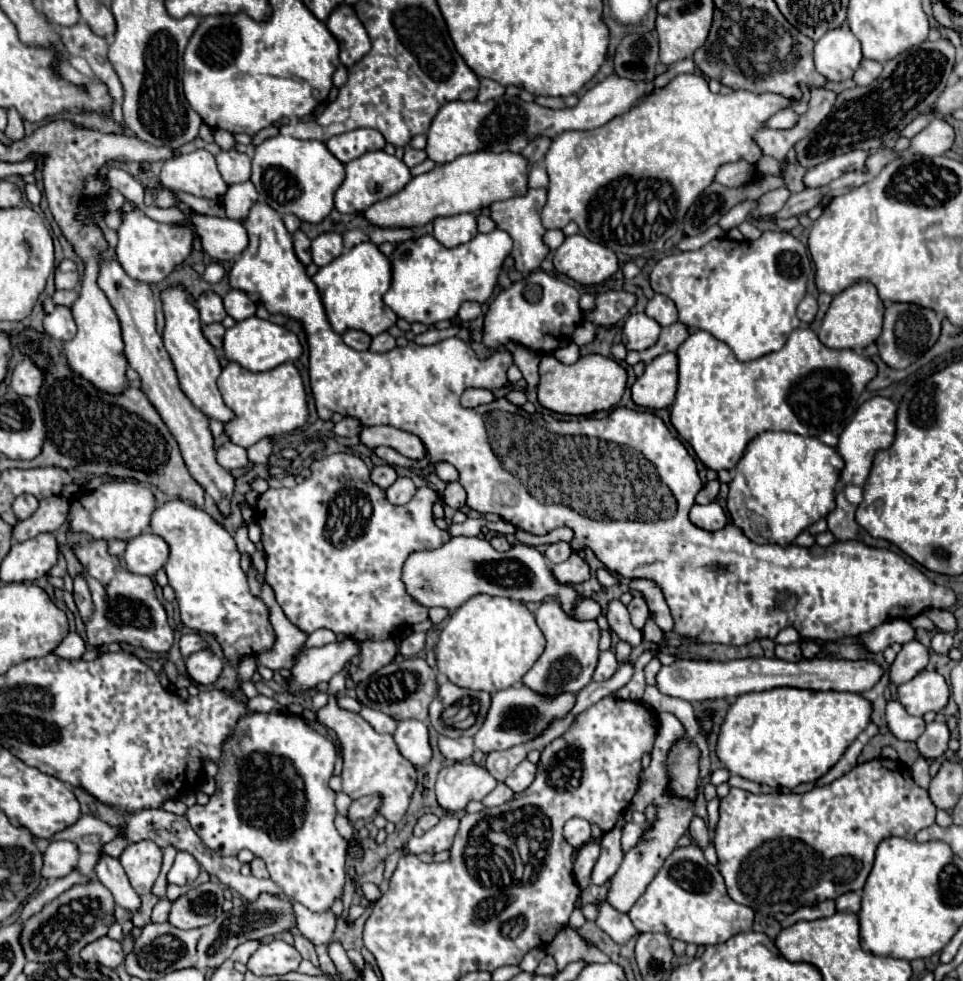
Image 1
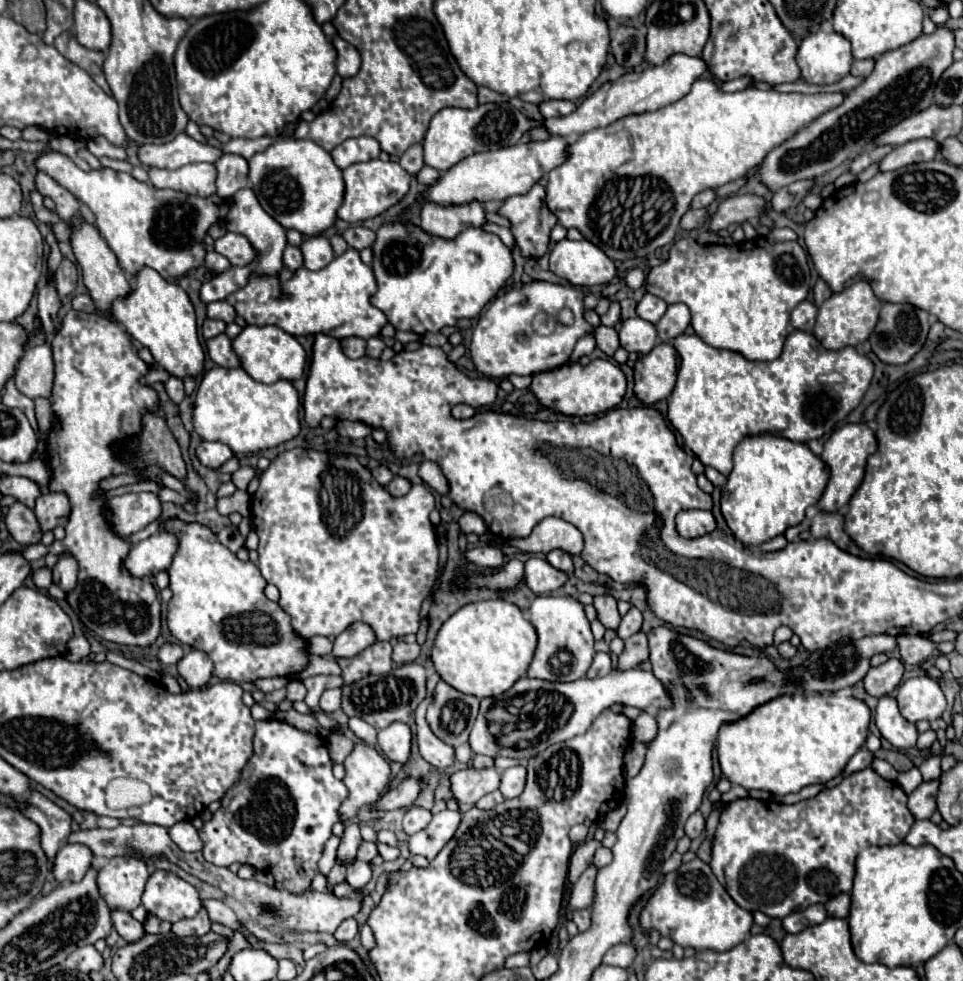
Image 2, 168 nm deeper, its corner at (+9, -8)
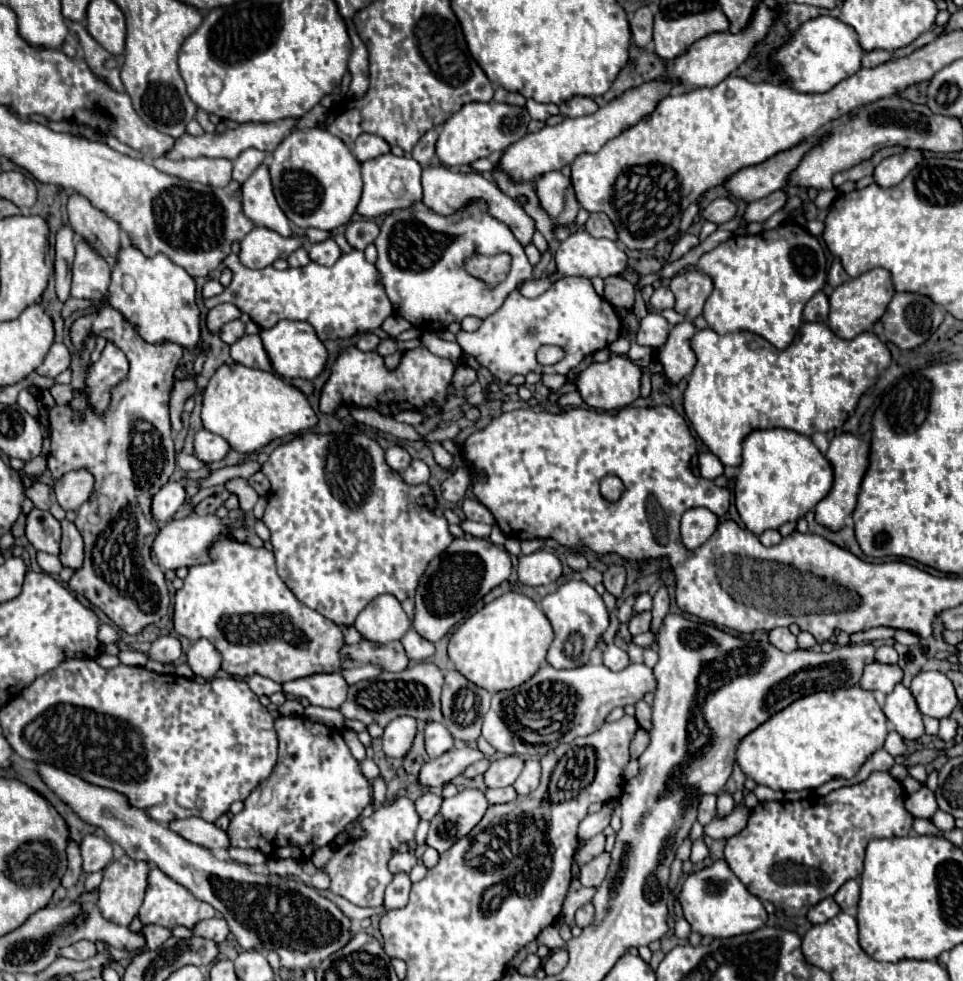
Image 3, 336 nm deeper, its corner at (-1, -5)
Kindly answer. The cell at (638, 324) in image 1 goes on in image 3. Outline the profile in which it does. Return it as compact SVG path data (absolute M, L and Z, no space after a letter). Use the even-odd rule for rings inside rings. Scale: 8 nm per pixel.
M648 313L642 321L640 321L640 329L636 335L636 343L638 345L648 345L654 349L660 349L670 333L670 325L668 321L660 315L660 313Z

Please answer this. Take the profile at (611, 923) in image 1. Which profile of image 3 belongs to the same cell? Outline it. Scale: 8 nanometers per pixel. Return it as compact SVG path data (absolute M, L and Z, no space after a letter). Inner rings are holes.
M586 903L584 907L580 907L580 909L576 911L576 925L578 925L578 927L590 925L592 919L594 919L594 907L592 907L592 903Z

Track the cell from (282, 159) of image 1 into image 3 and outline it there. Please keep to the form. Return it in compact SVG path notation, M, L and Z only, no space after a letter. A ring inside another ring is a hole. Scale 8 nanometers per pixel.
M322 127L294 129L272 153L270 175L280 209L300 229L314 227L332 231L346 225L362 195L360 161L342 139Z

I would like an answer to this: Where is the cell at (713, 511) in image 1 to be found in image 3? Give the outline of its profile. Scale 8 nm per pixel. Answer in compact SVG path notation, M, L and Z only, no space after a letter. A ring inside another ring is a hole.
M696 507L696 509L688 509L682 515L682 543L686 549L694 551L696 547L700 547L714 531L718 525L718 517L704 509L704 507Z

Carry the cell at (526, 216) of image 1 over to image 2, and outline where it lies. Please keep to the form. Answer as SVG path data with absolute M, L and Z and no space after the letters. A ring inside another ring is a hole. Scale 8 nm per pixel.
M534 184L524 196L508 198L498 214L510 220L510 232L516 248L526 258L542 258L548 250L550 230L556 224L556 216L544 204L544 188Z

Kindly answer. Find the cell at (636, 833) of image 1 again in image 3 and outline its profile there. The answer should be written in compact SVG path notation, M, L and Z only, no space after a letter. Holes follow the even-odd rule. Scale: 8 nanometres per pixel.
M602 853L596 859L592 859L590 863L586 863L580 869L580 881L584 887L600 887L600 883L606 877L606 871L610 867L610 853Z

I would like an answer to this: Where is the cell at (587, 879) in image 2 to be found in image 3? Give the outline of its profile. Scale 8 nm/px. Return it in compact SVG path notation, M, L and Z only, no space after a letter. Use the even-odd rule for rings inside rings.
M576 879L572 881L570 889L568 889L568 895L564 899L564 905L562 905L562 911L560 911L560 921L566 923L566 925L574 925L574 913L578 907L582 907L584 903L588 903L592 897L594 897L596 889L592 887L584 887L580 885Z

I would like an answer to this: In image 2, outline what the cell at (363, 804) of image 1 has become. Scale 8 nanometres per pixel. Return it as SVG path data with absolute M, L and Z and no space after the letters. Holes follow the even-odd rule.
M406 778L398 788L392 788L392 790L388 790L384 796L380 796L380 798L374 802L374 810L410 808L422 788L424 788L422 782L418 782L418 780L414 780L414 778Z

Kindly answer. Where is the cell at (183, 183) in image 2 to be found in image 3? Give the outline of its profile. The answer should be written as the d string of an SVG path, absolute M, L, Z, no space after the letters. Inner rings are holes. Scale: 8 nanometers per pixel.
M158 157L152 161L156 169L186 179L204 183L210 187L226 187L232 179L232 161L230 159L210 159L210 157L196 157L196 159L168 159Z

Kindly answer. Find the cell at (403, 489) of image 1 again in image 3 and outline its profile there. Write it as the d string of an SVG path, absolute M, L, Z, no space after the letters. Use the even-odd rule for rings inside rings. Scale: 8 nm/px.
M416 459L408 465L408 469L402 471L402 477L408 485L420 485L420 483L428 483L430 471L428 471L428 465L424 461Z

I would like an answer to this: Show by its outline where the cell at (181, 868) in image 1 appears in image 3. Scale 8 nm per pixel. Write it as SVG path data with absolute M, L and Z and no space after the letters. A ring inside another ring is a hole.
M152 867L148 873L148 889L144 895L144 903L140 907L140 921L142 925L162 925L166 929L174 929L178 925L184 925L188 929L192 929L198 921L202 919L210 919L214 917L214 907L198 901L186 887L182 887L180 883L176 883L174 879L170 879L168 875L164 875L158 867Z

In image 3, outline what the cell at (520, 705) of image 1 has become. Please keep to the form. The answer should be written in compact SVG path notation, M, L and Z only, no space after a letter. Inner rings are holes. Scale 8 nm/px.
M632 663L624 671L610 671L604 665L584 665L574 669L554 669L552 665L542 665L540 671L522 683L520 687L514 687L510 691L500 691L492 695L490 711L484 715L482 725L482 737L504 755L526 755L526 757L542 757L548 751L554 751L562 743L572 743L572 739L590 735L592 731L598 731L604 723L606 715L614 707L626 707L640 701L648 691L656 689L656 681L652 675L652 669L644 663Z

